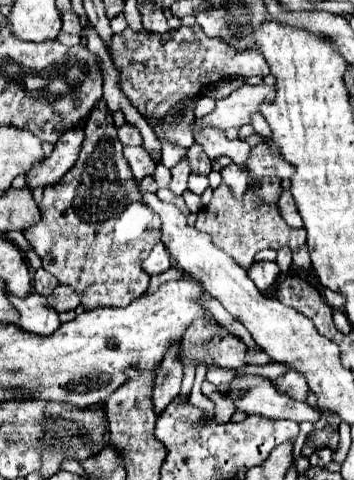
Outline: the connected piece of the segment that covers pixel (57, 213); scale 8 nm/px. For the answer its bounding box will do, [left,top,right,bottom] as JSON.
[26,99,160,311]

